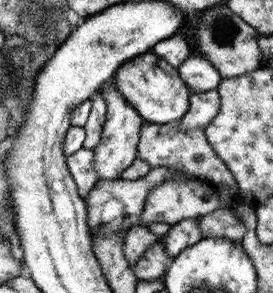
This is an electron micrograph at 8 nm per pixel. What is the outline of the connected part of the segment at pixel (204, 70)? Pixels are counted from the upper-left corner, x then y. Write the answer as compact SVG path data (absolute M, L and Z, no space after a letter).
M200 54L186 58L177 70L183 76L184 83L196 93L217 89L223 79L212 63Z

